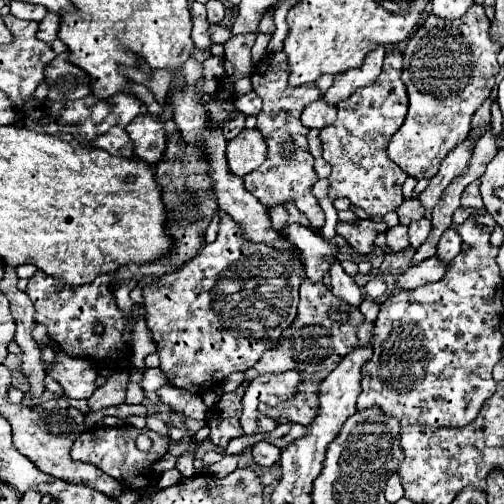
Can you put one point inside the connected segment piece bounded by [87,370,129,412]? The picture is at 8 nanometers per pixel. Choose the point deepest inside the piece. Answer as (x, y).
(112, 393)

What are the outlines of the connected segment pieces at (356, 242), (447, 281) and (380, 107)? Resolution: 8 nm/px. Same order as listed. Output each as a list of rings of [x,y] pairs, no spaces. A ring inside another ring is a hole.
[[[359,220],[355,224],[347,224],[347,222],[339,222],[337,224],[337,232],[341,236],[345,236],[345,240],[359,252],[359,254],[369,254],[373,250],[373,240],[375,234],[387,230],[385,222],[373,222],[373,220]]]
[[[475,212],[479,218],[467,218],[459,230],[463,242],[471,246],[469,252],[459,254],[449,262],[449,272],[435,284],[427,284],[409,292],[401,292],[381,304],[381,312],[375,320],[375,346],[371,362],[363,364],[361,394],[357,410],[379,406],[385,414],[401,420],[401,426],[427,424],[427,426],[467,426],[473,422],[483,402],[495,392],[491,378],[493,366],[501,360],[503,334],[499,330],[503,316],[503,280],[495,264],[497,248],[489,244],[489,234],[495,220],[487,212]],[[477,224],[489,226],[487,230],[475,228]]]
[[[393,48],[385,54],[379,78],[371,86],[359,88],[351,98],[339,102],[335,122],[319,132],[323,158],[333,168],[329,176],[329,198],[349,198],[353,206],[363,208],[369,216],[385,216],[403,202],[401,186],[407,180],[407,172],[399,170],[387,156],[387,144],[407,116],[407,90],[401,82],[401,70],[401,52]]]

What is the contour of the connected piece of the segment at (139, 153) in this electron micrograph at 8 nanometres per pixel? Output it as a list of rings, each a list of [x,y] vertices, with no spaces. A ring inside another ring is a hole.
[[[165,108],[161,120],[145,114],[145,116],[135,118],[125,128],[127,134],[131,136],[131,140],[135,142],[135,156],[137,158],[141,158],[149,164],[155,164],[163,156],[167,136],[165,136],[165,128],[163,128],[161,122],[165,118],[171,118],[171,108]]]

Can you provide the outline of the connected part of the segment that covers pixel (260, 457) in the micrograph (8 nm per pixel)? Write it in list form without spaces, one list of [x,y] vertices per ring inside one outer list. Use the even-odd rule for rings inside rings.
[[[257,442],[253,446],[253,458],[261,466],[273,466],[279,460],[279,454],[281,450],[269,442]]]

